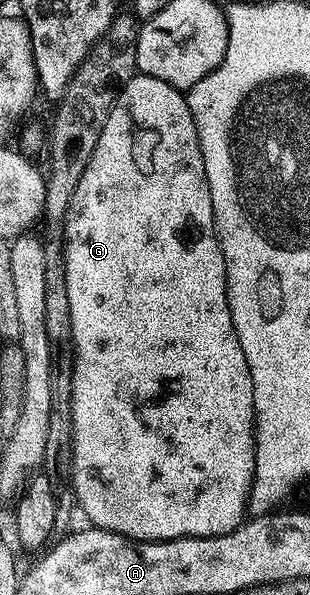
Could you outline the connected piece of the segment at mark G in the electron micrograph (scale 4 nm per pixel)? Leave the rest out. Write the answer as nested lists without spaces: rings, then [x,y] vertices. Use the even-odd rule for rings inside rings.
[[[137,74],[137,75],[135,75],[135,76],[133,76],[133,77],[132,77],[132,80],[131,80],[131,81],[130,81],[130,82],[126,82],[126,83],[125,83],[125,84],[124,84],[124,88],[123,88],[123,89],[122,89],[122,91],[120,91],[120,92],[119,92],[119,93],[118,93],[118,95],[116,95],[116,101],[115,101],[115,102],[114,102],[114,106],[113,106],[113,107],[112,107],[112,109],[111,109],[111,110],[110,110],[110,114],[109,114],[109,115],[108,115],[108,117],[107,117],[107,118],[106,118],[106,126],[102,126],[102,134],[98,134],[98,146],[94,146],[94,154],[90,154],[90,162],[86,162],[86,170],[82,170],[82,178],[81,178],[81,179],[80,179],[80,180],[79,180],[79,181],[78,181],[78,190],[74,190],[74,198],[73,198],[73,199],[72,199],[72,201],[71,201],[71,202],[70,202],[70,210],[69,210],[69,211],[68,211],[68,223],[67,223],[67,224],[65,224],[65,225],[64,225],[64,239],[65,239],[65,241],[64,241],[64,249],[65,249],[65,250],[66,250],[66,288],[67,288],[67,289],[68,289],[68,291],[69,291],[69,297],[70,297],[70,322],[71,322],[71,323],[72,323],[72,346],[73,346],[73,349],[74,349],[74,363],[73,363],[73,365],[72,365],[72,413],[73,413],[73,414],[74,414],[74,462],[73,462],[73,463],[72,463],[72,487],[73,487],[73,489],[74,489],[74,491],[75,491],[75,494],[76,494],[76,503],[77,503],[77,505],[78,505],[78,508],[79,508],[79,511],[81,511],[81,510],[82,510],[82,511],[84,511],[84,512],[85,512],[85,514],[86,514],[86,515],[88,515],[88,516],[89,516],[89,518],[90,518],[90,519],[92,519],[92,520],[89,520],[89,521],[91,521],[91,523],[92,523],[92,524],[93,524],[93,525],[95,525],[95,527],[98,527],[98,528],[105,528],[105,529],[106,529],[106,530],[110,530],[110,531],[111,531],[111,532],[116,532],[116,533],[118,533],[118,535],[119,535],[119,536],[129,536],[129,538],[131,538],[131,540],[134,540],[134,541],[137,541],[137,542],[147,542],[147,541],[150,541],[150,540],[181,540],[181,538],[183,538],[183,537],[184,537],[184,536],[221,536],[221,535],[222,535],[222,534],[226,534],[226,533],[227,533],[227,532],[232,532],[232,531],[234,531],[234,529],[236,529],[236,528],[238,528],[238,527],[240,527],[240,525],[241,525],[241,524],[243,524],[243,523],[244,523],[244,521],[245,521],[245,519],[246,519],[246,509],[247,509],[247,506],[248,506],[248,496],[249,496],[249,494],[251,494],[251,492],[252,492],[252,479],[253,479],[253,478],[254,478],[254,477],[256,477],[256,437],[255,437],[255,435],[254,435],[254,433],[255,433],[255,430],[256,430],[256,407],[255,407],[255,406],[254,406],[254,386],[253,386],[253,385],[252,385],[252,379],[251,379],[251,378],[250,378],[250,366],[246,366],[246,354],[242,354],[242,346],[241,346],[241,345],[240,345],[240,343],[239,343],[239,342],[238,342],[238,334],[237,334],[237,333],[236,333],[236,331],[235,331],[235,330],[234,330],[234,322],[233,322],[233,321],[232,321],[232,315],[231,315],[231,314],[230,314],[230,306],[229,306],[229,305],[228,305],[228,291],[227,291],[227,290],[226,290],[226,262],[225,262],[225,261],[224,261],[224,259],[223,259],[223,258],[222,258],[222,250],[221,250],[221,249],[220,249],[220,239],[218,239],[218,237],[217,237],[217,236],[216,236],[216,223],[215,223],[215,222],[214,222],[214,214],[213,214],[213,213],[212,213],[212,199],[211,199],[211,198],[210,198],[210,186],[209,186],[209,185],[208,185],[208,179],[207,179],[207,178],[206,178],[206,166],[205,166],[205,165],[204,165],[204,159],[203,159],[203,158],[202,158],[202,150],[201,150],[201,149],[200,149],[200,139],[199,139],[199,138],[198,138],[198,130],[197,130],[197,129],[196,129],[196,127],[195,127],[195,126],[194,126],[194,118],[193,118],[193,117],[192,117],[192,115],[191,115],[191,114],[190,114],[190,106],[189,106],[189,105],[188,105],[188,97],[187,97],[187,95],[185,95],[185,93],[184,93],[184,92],[183,92],[183,91],[181,91],[181,89],[179,89],[179,88],[175,88],[175,87],[174,87],[174,86],[170,86],[170,85],[169,85],[169,84],[167,84],[167,83],[166,83],[166,82],[162,82],[162,81],[161,81],[161,80],[159,80],[159,79],[158,79],[158,78],[150,78],[150,77],[149,77],[149,76],[141,76],[141,75],[139,75],[139,74]]]

